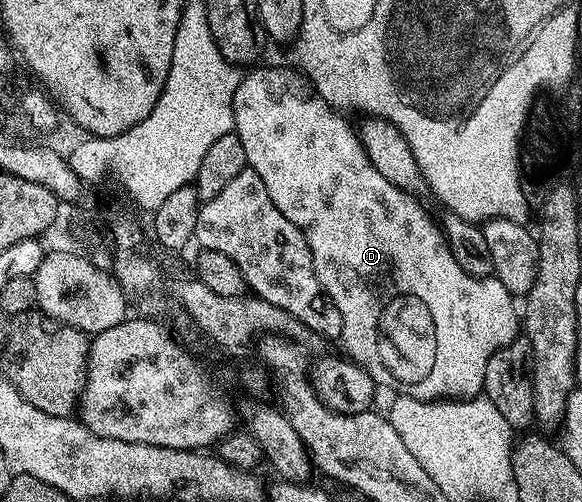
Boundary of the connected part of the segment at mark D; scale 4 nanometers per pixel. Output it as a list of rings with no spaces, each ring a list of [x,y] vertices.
[[[261,65],[259,68],[252,68],[247,71],[248,74],[239,79],[236,83],[236,91],[234,92],[234,100],[232,101],[232,111],[234,112],[234,120],[236,121],[234,132],[238,136],[238,140],[242,142],[242,149],[246,152],[246,160],[248,161],[248,166],[254,172],[258,172],[258,176],[262,176],[262,184],[266,184],[266,192],[270,192],[270,200],[274,200],[274,204],[278,208],[278,212],[282,212],[282,216],[286,216],[286,220],[290,220],[290,224],[294,224],[297,228],[301,230],[306,236],[308,241],[308,247],[310,248],[310,256],[312,257],[312,263],[314,264],[314,272],[318,276],[320,281],[320,289],[332,299],[333,304],[338,308],[338,312],[342,312],[342,332],[339,336],[339,341],[344,342],[343,353],[347,357],[351,358],[353,361],[359,363],[360,366],[364,366],[370,372],[372,378],[376,382],[377,387],[383,388],[384,386],[388,390],[396,390],[397,395],[403,396],[405,398],[426,398],[429,400],[463,400],[466,398],[477,397],[483,391],[484,381],[486,380],[486,364],[490,364],[490,356],[494,356],[494,352],[498,352],[502,348],[506,348],[506,344],[510,344],[522,330],[522,318],[518,313],[518,306],[514,303],[513,295],[509,294],[507,288],[500,283],[494,276],[489,276],[487,278],[476,278],[470,272],[466,272],[462,268],[462,264],[458,264],[458,260],[454,260],[452,255],[452,250],[448,246],[448,239],[444,237],[441,227],[436,226],[432,223],[432,218],[415,202],[413,195],[411,193],[400,190],[394,184],[390,184],[390,180],[386,180],[386,176],[382,176],[382,172],[378,172],[378,168],[374,168],[374,164],[370,164],[370,160],[364,152],[364,146],[360,143],[359,135],[355,129],[352,130],[339,118],[337,111],[333,109],[329,103],[325,102],[319,94],[316,93],[315,89],[310,85],[309,79],[305,77],[303,73],[295,74],[292,70],[287,70],[284,66],[264,66]]]

